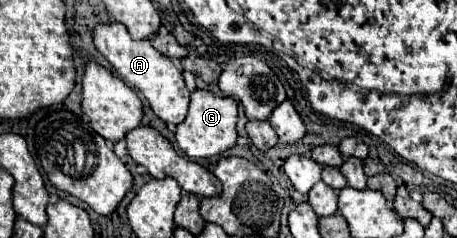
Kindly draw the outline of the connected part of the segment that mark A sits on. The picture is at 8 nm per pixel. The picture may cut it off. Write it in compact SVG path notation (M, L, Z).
M107 23L107 25L97 25L93 29L93 43L95 43L97 51L111 63L111 67L117 71L117 75L129 87L143 93L143 97L149 101L153 113L159 119L163 119L165 123L175 123L175 125L185 119L187 105L189 105L189 91L185 87L183 75L169 57L165 57L163 53L157 53L157 49L153 49L151 41L135 41L129 37L125 25Z

